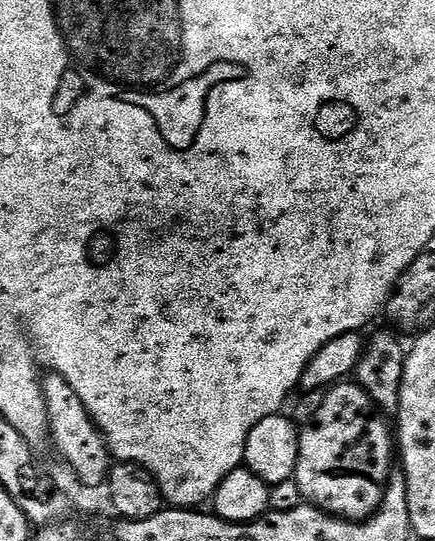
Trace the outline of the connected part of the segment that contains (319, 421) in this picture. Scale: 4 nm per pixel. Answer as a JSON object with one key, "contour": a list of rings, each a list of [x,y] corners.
{"contour":[[[338,383],[325,393],[323,399],[323,407],[319,407],[319,411],[315,411],[315,415],[304,422],[303,428],[300,430],[301,438],[299,439],[299,463],[297,464],[297,472],[295,479],[299,483],[299,491],[301,492],[302,502],[314,505],[316,509],[321,509],[324,513],[331,513],[334,517],[344,517],[346,519],[364,519],[378,507],[381,506],[381,501],[385,498],[385,487],[389,483],[389,474],[395,469],[395,433],[385,421],[376,405],[374,405],[371,395],[367,395],[367,391],[363,391],[363,387],[356,383]]]}

